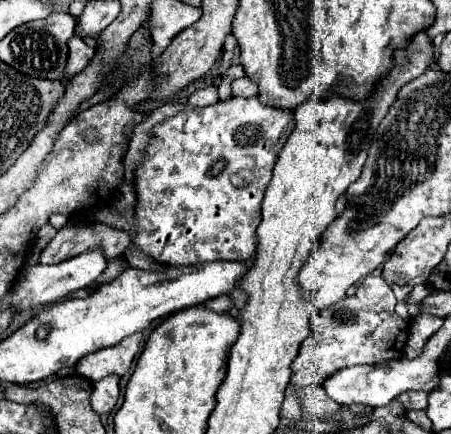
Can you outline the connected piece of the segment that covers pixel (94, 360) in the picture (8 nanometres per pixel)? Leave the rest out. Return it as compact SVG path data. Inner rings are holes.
M132 334L126 340L118 342L116 346L102 348L98 352L84 356L76 364L76 374L84 376L92 382L98 382L98 380L102 380L104 376L110 376L110 374L118 374L118 376L126 374L132 366L134 356L138 354L140 340L142 340L142 334Z

